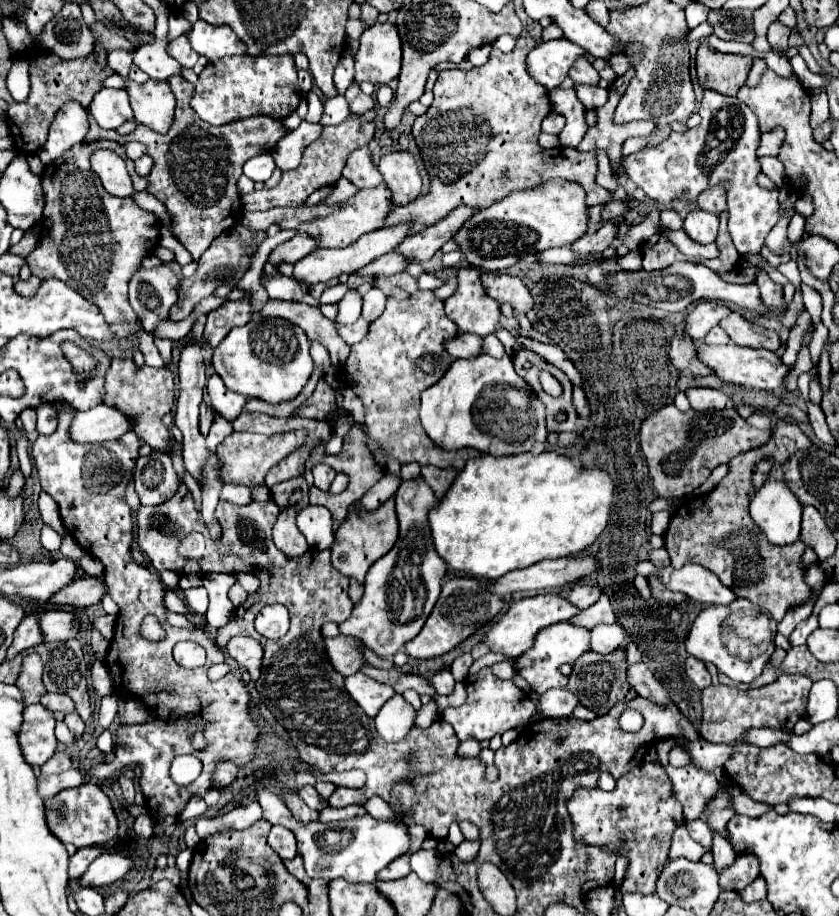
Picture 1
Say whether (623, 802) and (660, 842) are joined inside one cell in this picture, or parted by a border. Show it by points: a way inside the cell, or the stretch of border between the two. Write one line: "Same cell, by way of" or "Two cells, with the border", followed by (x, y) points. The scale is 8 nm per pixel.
Same cell, by way of (636, 804), (645, 819), (656, 822)

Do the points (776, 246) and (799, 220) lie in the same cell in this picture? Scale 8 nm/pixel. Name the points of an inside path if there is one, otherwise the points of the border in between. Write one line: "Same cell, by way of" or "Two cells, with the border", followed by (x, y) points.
Two cells, with the border (794, 245), (793, 243), (790, 243), (790, 241), (788, 241), (787, 224), (789, 220), (792, 219), (792, 215), (794, 215), (794, 213), (796, 212)

